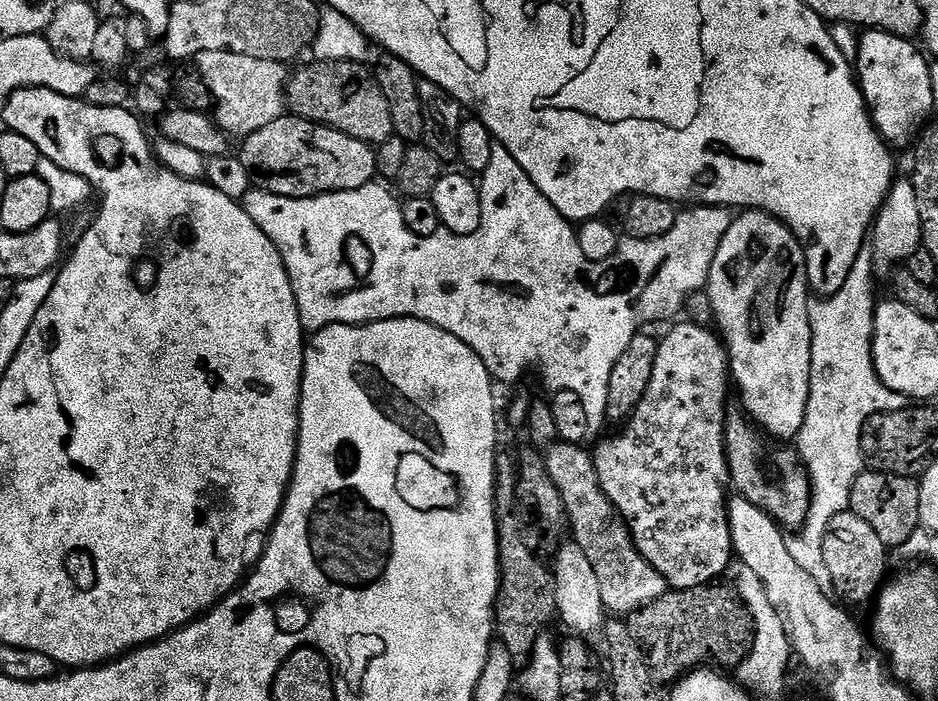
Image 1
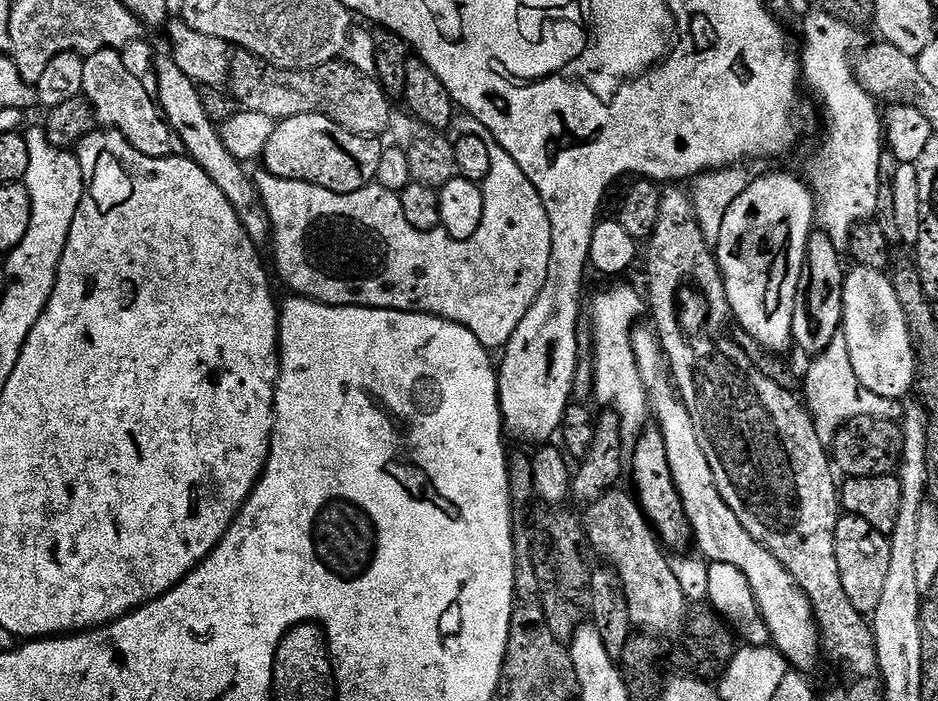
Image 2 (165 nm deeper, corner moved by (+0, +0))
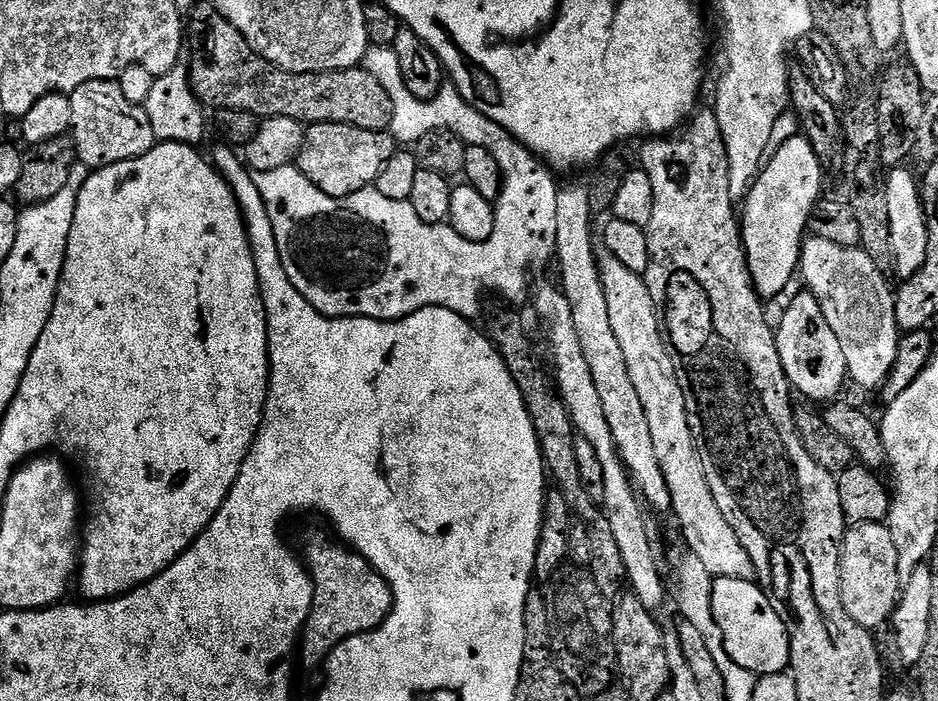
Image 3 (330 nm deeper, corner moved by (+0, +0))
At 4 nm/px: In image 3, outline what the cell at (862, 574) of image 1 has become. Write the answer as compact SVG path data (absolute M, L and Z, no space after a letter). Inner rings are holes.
M887 523L853 524L845 531L844 540L840 543L840 593L846 614L850 614L858 626L877 630L891 621L892 611L902 595L902 581L898 574L898 550L894 550L894 538L890 538Z

